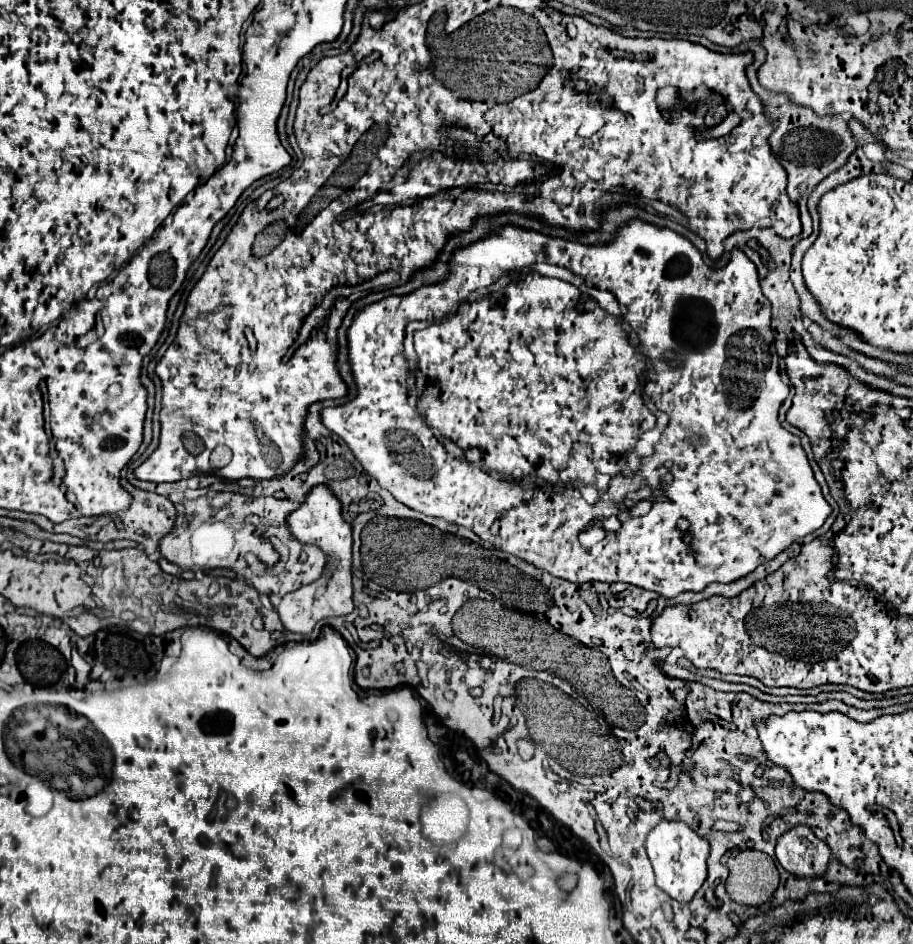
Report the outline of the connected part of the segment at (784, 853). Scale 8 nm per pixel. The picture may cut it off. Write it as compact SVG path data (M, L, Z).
M796 825L776 843L778 863L796 877L820 877L830 861L830 847L820 841L810 827Z

